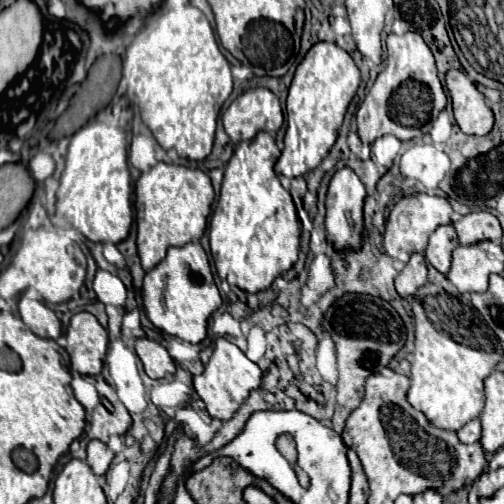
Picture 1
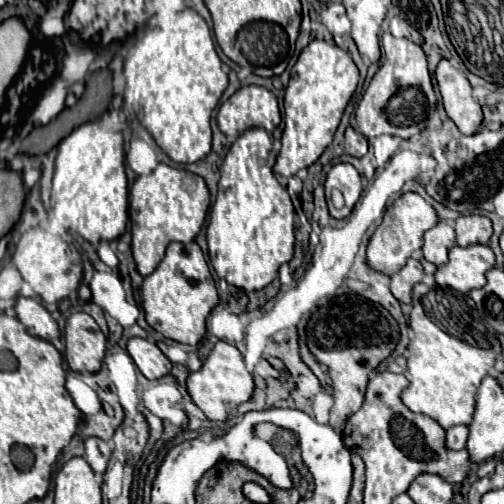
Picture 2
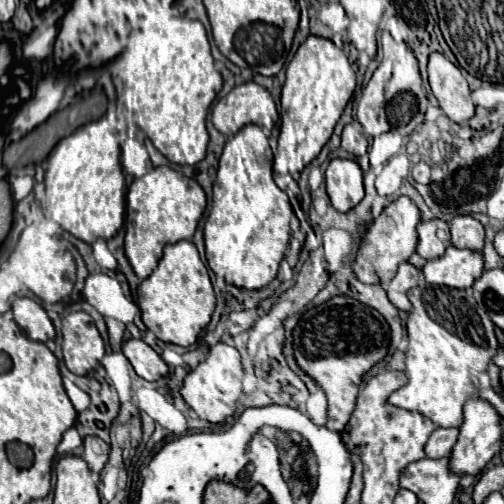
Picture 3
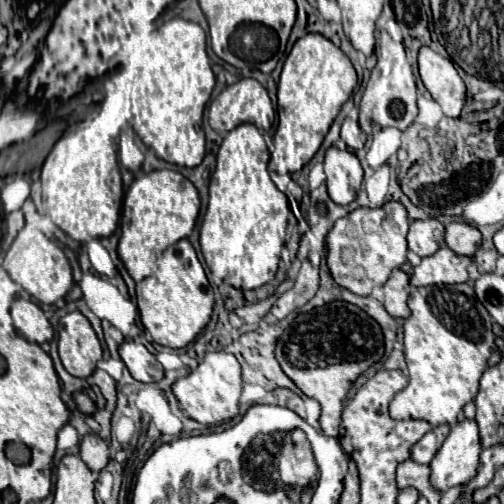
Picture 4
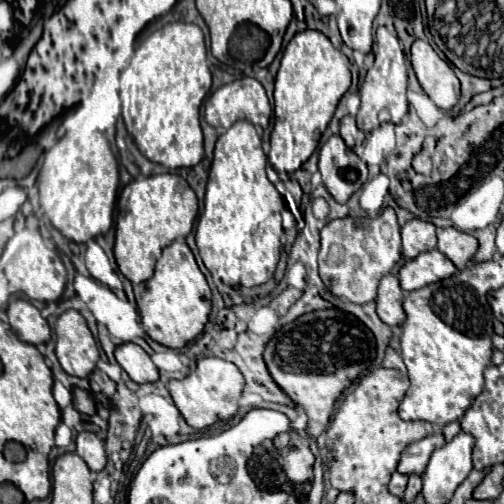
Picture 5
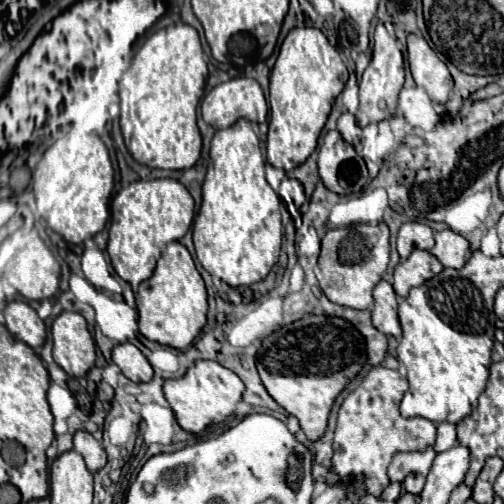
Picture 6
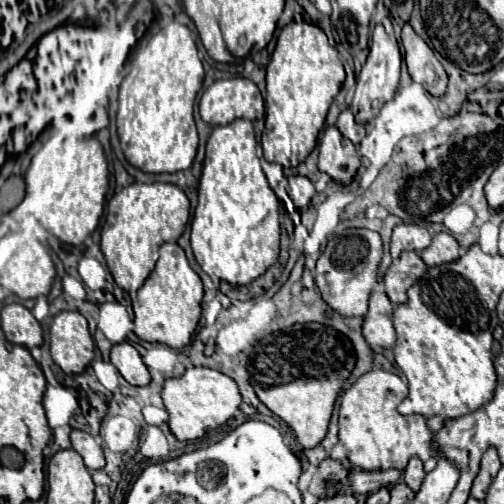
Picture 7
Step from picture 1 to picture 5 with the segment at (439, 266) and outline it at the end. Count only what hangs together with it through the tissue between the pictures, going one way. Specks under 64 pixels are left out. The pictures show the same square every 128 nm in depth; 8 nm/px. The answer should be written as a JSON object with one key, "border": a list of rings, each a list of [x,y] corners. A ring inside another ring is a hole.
{"border":[[[410,220],[402,226],[402,254],[404,258],[416,258],[422,252],[436,248],[436,226],[424,220]]]}

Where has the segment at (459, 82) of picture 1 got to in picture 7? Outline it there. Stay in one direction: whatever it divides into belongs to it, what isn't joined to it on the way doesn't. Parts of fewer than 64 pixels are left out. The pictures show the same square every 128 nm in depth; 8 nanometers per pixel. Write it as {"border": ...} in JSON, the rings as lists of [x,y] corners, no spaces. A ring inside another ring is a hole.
{"border":[[[410,24],[402,28],[402,44],[404,60],[412,80],[422,84],[432,96],[442,96],[448,86],[448,76],[430,46],[412,30]]]}

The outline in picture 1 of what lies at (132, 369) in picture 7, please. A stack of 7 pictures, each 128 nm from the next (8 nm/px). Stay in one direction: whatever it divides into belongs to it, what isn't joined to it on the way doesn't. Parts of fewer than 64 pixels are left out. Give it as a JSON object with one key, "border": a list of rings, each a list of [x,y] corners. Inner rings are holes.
{"border":[[[140,338],[136,340],[134,350],[140,356],[144,370],[150,378],[164,378],[176,372],[176,362],[170,358],[168,350],[162,344],[148,338]]]}

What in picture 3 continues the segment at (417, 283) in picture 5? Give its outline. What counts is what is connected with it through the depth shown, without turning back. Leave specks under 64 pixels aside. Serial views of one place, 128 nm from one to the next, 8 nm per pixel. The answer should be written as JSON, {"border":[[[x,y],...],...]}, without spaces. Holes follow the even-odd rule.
{"border":[[[448,246],[446,254],[426,262],[422,272],[430,284],[466,290],[482,276],[484,256],[476,250],[460,250],[456,246]]]}

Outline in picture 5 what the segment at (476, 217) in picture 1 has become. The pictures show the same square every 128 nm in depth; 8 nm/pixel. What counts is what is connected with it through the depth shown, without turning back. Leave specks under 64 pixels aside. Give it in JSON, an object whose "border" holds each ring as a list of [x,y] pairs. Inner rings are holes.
{"border":[[[438,228],[438,250],[444,252],[460,270],[478,250],[478,240],[456,228]]]}

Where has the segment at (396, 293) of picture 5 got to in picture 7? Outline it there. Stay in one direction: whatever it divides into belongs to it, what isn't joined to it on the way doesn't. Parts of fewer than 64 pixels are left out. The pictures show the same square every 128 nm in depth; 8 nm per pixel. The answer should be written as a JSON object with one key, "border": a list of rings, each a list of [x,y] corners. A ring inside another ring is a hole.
{"border":[[[372,292],[370,294],[370,310],[364,316],[364,338],[374,350],[392,348],[396,344],[396,330],[392,326],[392,312],[394,306],[388,300],[386,292]]]}

